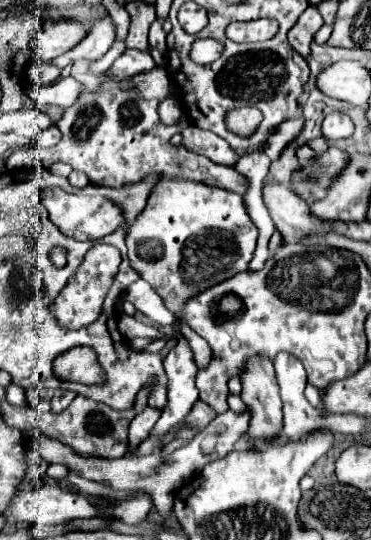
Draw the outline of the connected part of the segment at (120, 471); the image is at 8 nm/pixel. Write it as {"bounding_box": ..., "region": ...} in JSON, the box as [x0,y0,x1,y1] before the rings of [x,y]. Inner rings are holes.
{"bounding_box":[34,412,250,518],"region":[[[234,412],[220,414],[186,448],[176,450],[168,458],[162,458],[160,452],[156,452],[152,456],[142,456],[142,458],[124,456],[124,458],[116,458],[116,460],[96,458],[96,456],[80,456],[72,448],[68,448],[66,444],[60,444],[58,440],[46,438],[42,434],[36,434],[34,442],[36,442],[36,448],[38,448],[40,456],[48,464],[64,464],[70,472],[74,472],[74,474],[78,474],[78,476],[82,476],[86,480],[104,484],[104,486],[108,486],[112,490],[140,490],[140,488],[146,490],[154,500],[156,512],[162,518],[168,518],[170,512],[172,512],[172,496],[188,480],[192,480],[192,476],[196,472],[200,472],[200,468],[204,468],[208,462],[214,462],[214,460],[226,456],[228,452],[232,452],[236,442],[246,434],[248,420],[250,420],[250,412],[244,412],[244,414],[234,414]]]}

